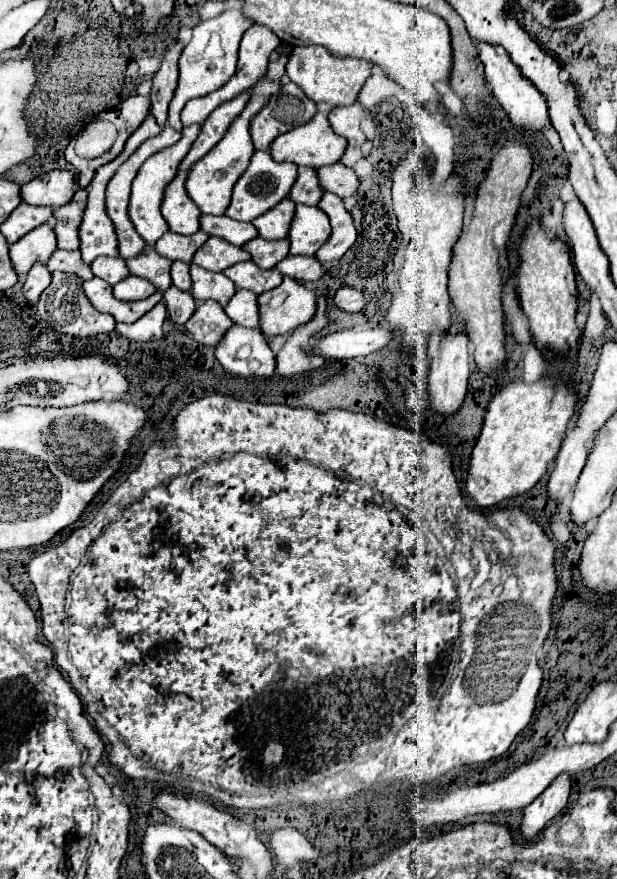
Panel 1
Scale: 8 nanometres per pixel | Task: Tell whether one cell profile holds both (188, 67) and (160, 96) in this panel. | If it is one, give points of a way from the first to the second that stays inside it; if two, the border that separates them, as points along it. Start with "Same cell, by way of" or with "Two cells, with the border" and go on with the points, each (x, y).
Two cells, with the border (166, 125), (169, 103), (173, 99), (179, 82), (179, 59), (184, 47)

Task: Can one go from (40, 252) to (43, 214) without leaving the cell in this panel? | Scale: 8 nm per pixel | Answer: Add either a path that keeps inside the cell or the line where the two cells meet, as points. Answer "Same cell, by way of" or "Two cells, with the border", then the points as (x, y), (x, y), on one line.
Two cells, with the border (10, 246), (19, 241), (19, 239), (22, 239), (27, 233), (33, 231), (35, 227), (50, 222)

